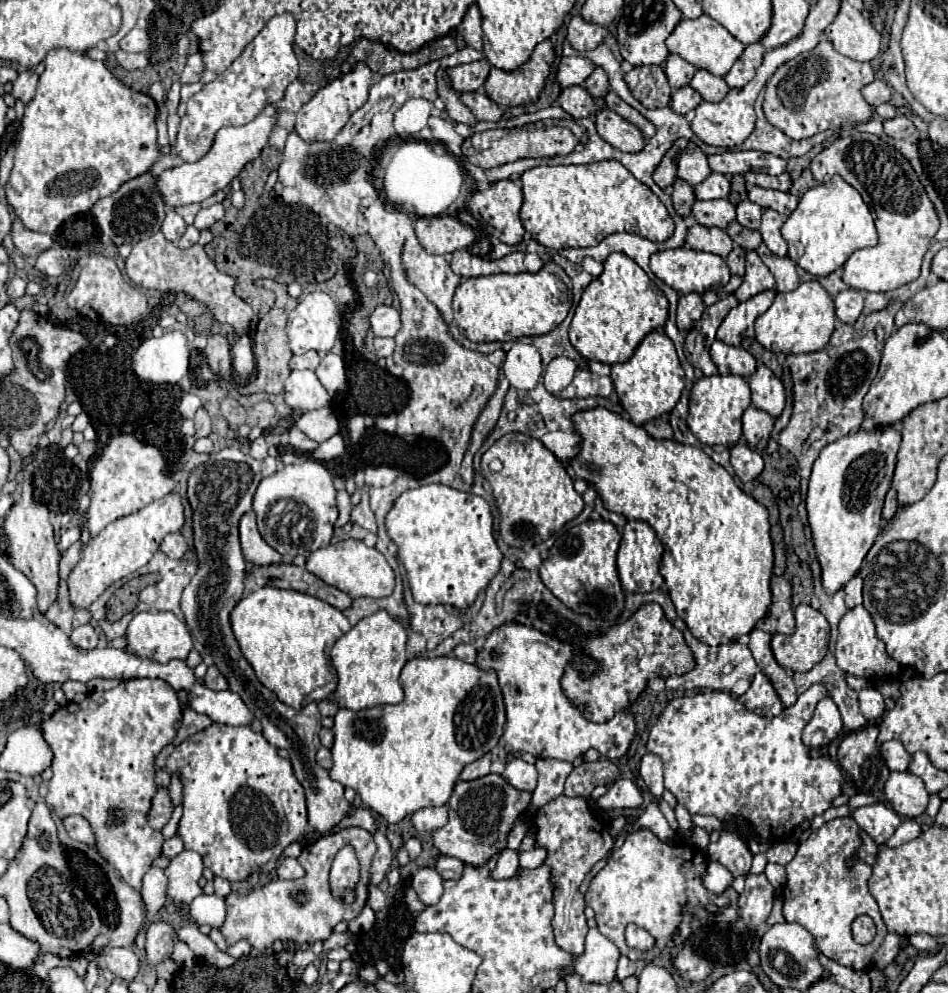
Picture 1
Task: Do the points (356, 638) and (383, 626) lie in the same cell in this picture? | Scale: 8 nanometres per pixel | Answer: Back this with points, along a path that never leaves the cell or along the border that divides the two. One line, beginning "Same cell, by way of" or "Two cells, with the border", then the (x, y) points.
Same cell, by way of (355, 641), (376, 636)

